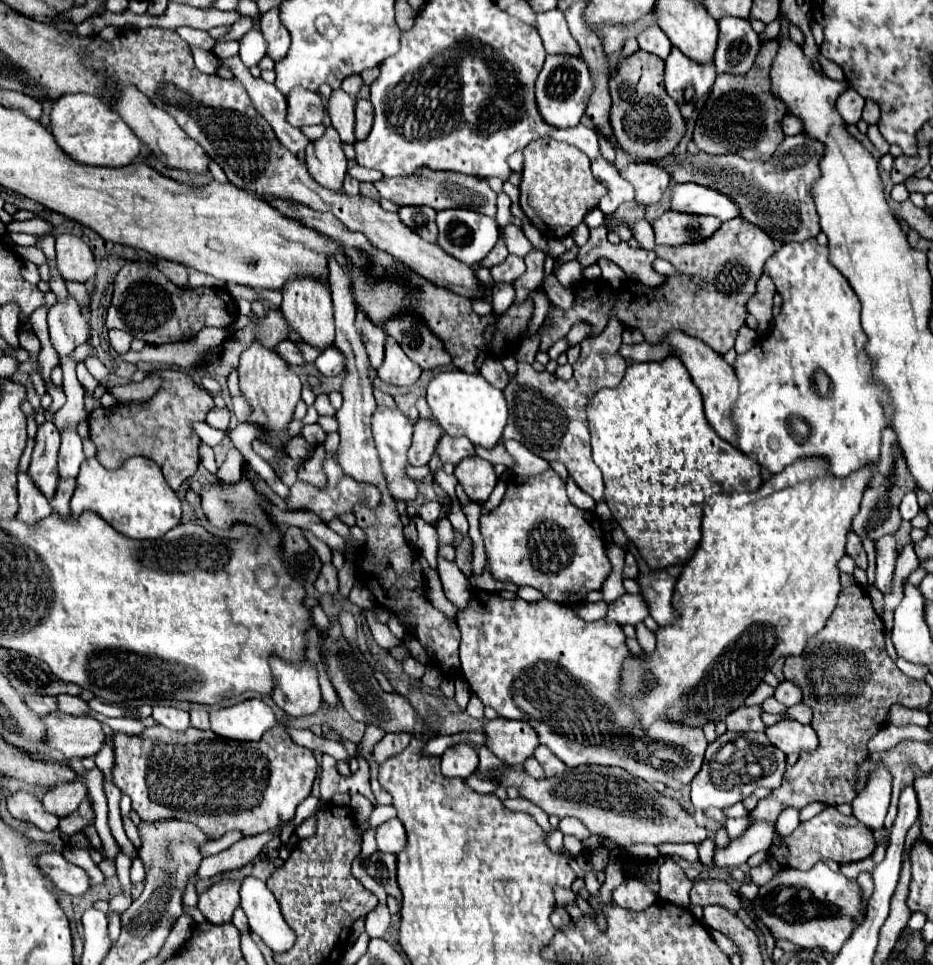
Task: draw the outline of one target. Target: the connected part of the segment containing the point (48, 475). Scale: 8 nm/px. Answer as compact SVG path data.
M46 421L38 427L35 435L35 449L33 449L29 473L47 499L55 495L59 483L57 453L59 453L59 431L54 423Z

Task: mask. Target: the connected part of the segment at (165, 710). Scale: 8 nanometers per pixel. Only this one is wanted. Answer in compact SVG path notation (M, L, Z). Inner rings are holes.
M153 707L153 719L171 731L185 731L189 727L189 713L173 707Z

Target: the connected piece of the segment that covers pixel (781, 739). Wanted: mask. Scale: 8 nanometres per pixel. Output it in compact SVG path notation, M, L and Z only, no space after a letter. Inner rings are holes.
M781 719L773 727L767 727L765 735L785 755L789 755L789 753L801 755L801 753L807 753L807 751L815 751L819 747L817 733L813 731L813 727L801 725L793 719Z

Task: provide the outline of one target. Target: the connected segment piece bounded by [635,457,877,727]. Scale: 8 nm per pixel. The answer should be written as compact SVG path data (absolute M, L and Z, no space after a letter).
M803 457L797 459L793 465L787 465L781 473L771 475L769 481L765 481L755 493L719 493L711 495L705 505L703 505L703 523L701 523L701 533L703 539L695 551L695 555L685 563L681 577L677 579L675 585L675 609L679 609L679 625L667 625L659 627L657 631L657 649L653 655L649 655L649 661L639 661L643 669L651 671L653 677L657 677L655 689L643 697L643 701L635 701L635 711L643 723L643 727L651 725L659 717L671 717L673 721L683 721L685 725L705 725L709 721L723 721L731 711L743 705L745 697L755 691L755 687L763 681L763 675L773 667L773 663L779 657L795 657L801 655L807 647L807 641L815 637L827 619L831 617L837 595L839 595L839 559L845 555L845 545L847 545L847 533L851 531L853 517L859 513L859 503L863 499L865 489L869 487L877 467L875 465L865 465L857 471L853 471L847 477L835 477L829 473L829 461L823 457Z

